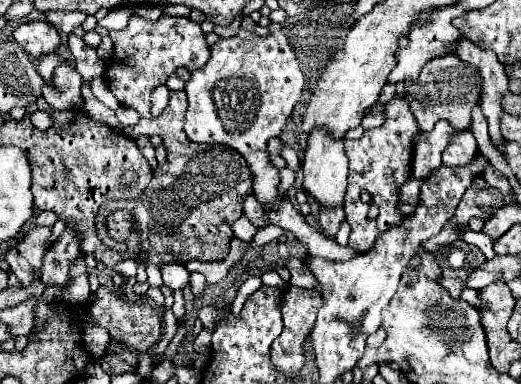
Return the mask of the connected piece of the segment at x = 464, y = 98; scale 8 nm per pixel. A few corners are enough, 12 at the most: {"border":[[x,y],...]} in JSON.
{"border":[[455,55],[405,81],[423,133],[437,121],[469,129],[481,79]]}

